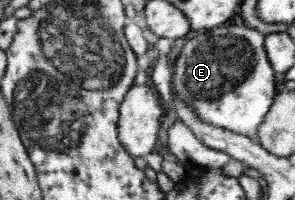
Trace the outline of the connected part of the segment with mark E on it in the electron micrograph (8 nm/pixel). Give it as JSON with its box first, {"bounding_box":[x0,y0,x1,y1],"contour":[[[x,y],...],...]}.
{"bounding_box":[171,21,274,139],"contour":[[[234,21],[194,32],[175,45],[171,92],[202,124],[257,139],[257,128],[274,100],[274,69],[263,45],[264,35]]]}

